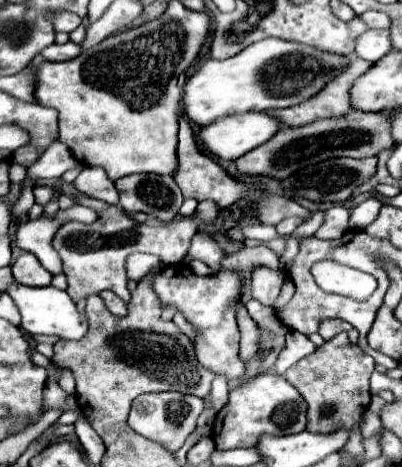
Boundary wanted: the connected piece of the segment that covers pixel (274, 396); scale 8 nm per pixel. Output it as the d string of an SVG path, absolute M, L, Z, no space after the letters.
M262 373L230 391L230 401L216 415L210 437L220 451L254 447L262 433L292 435L304 431L306 423L306 401L302 399L302 395L282 375Z

